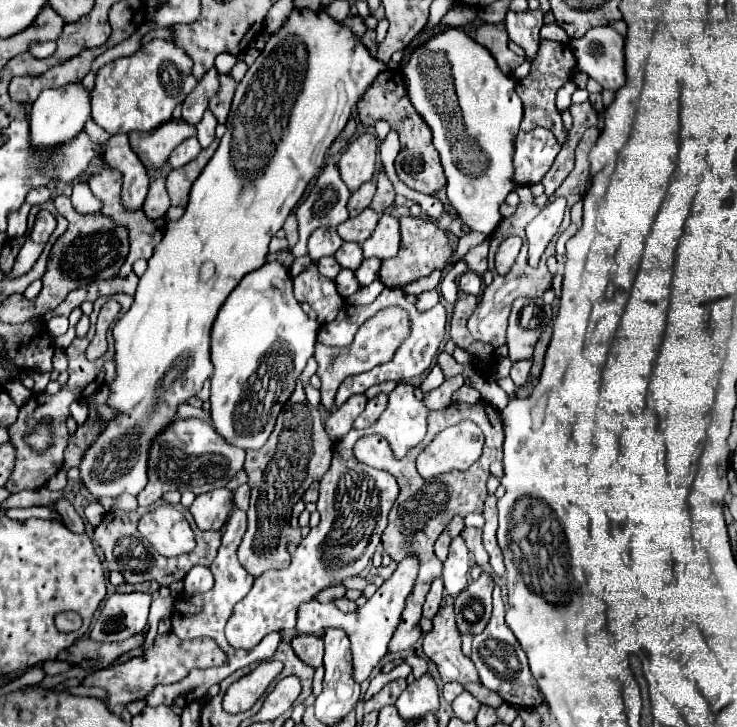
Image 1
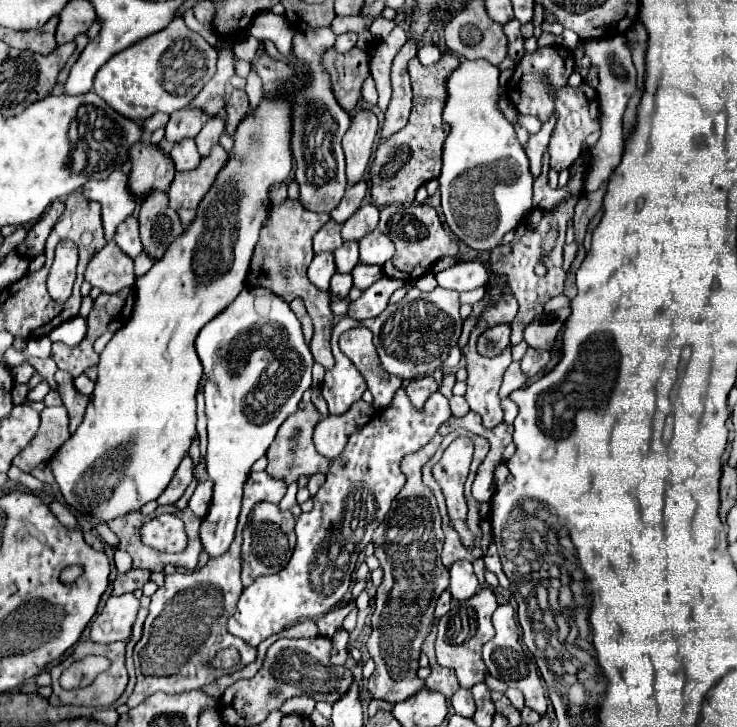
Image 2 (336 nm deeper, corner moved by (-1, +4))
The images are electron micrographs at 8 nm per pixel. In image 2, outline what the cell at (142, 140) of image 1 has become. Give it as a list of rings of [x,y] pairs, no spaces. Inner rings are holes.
[[[149,142],[135,144],[135,148],[131,148],[131,164],[129,190],[133,196],[147,196],[153,190],[169,190],[175,176],[175,166],[171,164],[169,154],[159,146]]]

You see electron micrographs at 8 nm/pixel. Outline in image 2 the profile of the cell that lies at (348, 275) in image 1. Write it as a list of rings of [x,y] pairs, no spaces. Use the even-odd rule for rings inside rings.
[[[333,274],[331,278],[331,294],[337,296],[337,298],[347,298],[349,290],[353,288],[353,278],[349,274]]]

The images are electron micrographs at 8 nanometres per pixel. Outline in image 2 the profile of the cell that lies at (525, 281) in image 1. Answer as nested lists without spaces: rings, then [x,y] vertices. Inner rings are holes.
[[[583,156],[579,158],[573,166],[571,166],[571,180],[569,180],[569,190],[571,190],[571,198],[557,210],[557,212],[545,212],[545,210],[535,210],[533,212],[533,218],[535,218],[535,224],[539,226],[527,226],[527,224],[521,224],[517,228],[517,236],[511,244],[503,244],[499,248],[495,248],[495,252],[491,252],[491,258],[489,258],[489,268],[493,274],[497,276],[507,276],[509,280],[509,288],[513,290],[517,302],[519,302],[519,312],[515,316],[515,320],[511,322],[511,346],[519,344],[523,340],[523,330],[527,324],[533,322],[535,316],[539,316],[543,312],[543,306],[547,300],[551,300],[553,296],[559,296],[563,294],[563,284],[565,284],[565,270],[561,270],[561,264],[563,264],[563,242],[565,242],[565,228],[567,228],[567,220],[571,220],[573,216],[573,208],[577,204],[577,198],[579,198],[579,192],[583,194],[583,176],[587,172],[587,164],[589,164],[589,158]],[[551,228],[557,228],[557,240],[559,240],[559,252],[547,252],[543,254],[543,238],[547,236],[547,232]],[[543,260],[543,264],[547,266],[547,276],[539,278],[535,276],[533,268]]]

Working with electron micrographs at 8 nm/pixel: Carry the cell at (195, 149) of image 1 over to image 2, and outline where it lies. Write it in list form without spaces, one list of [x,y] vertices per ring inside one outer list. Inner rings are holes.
[[[191,138],[173,144],[173,150],[169,152],[169,156],[171,156],[171,160],[175,162],[175,168],[177,168],[179,172],[183,172],[183,170],[193,170],[193,168],[197,168],[199,162],[201,162],[201,156],[199,156],[199,152],[197,152],[197,148],[195,148],[195,140],[191,140]]]

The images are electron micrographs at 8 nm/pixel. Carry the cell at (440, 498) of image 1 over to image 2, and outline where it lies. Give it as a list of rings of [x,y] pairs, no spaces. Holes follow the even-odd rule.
[[[469,412],[463,418],[451,416],[451,420],[443,422],[443,426],[437,430],[433,440],[425,448],[421,448],[419,452],[411,456],[405,456],[401,470],[407,476],[407,482],[403,490],[397,494],[395,502],[391,504],[391,510],[387,512],[385,520],[373,532],[375,556],[381,562],[385,578],[381,586],[377,588],[377,604],[371,616],[373,632],[367,640],[367,650],[377,664],[367,686],[371,698],[381,698],[381,700],[397,704],[425,688],[425,680],[417,676],[419,652],[421,652],[421,644],[425,642],[425,636],[431,632],[433,622],[435,622],[433,618],[435,600],[449,586],[449,570],[441,564],[441,548],[445,540],[443,530],[441,530],[441,516],[439,516],[433,492],[421,482],[421,468],[435,454],[443,438],[457,428],[475,432],[491,442],[491,450],[487,458],[483,460],[483,464],[479,466],[477,478],[473,482],[473,498],[477,502],[491,500],[495,492],[493,472],[503,462],[505,446],[513,440],[511,424],[501,422],[495,428],[485,428],[481,422],[481,416],[475,412]]]

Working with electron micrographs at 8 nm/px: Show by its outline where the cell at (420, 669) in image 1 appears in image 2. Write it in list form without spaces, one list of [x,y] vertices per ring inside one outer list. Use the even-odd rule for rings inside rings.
[[[433,666],[433,672],[425,682],[427,682],[429,690],[443,692],[445,698],[451,698],[459,688],[455,672],[451,668],[443,668],[443,666]]]

